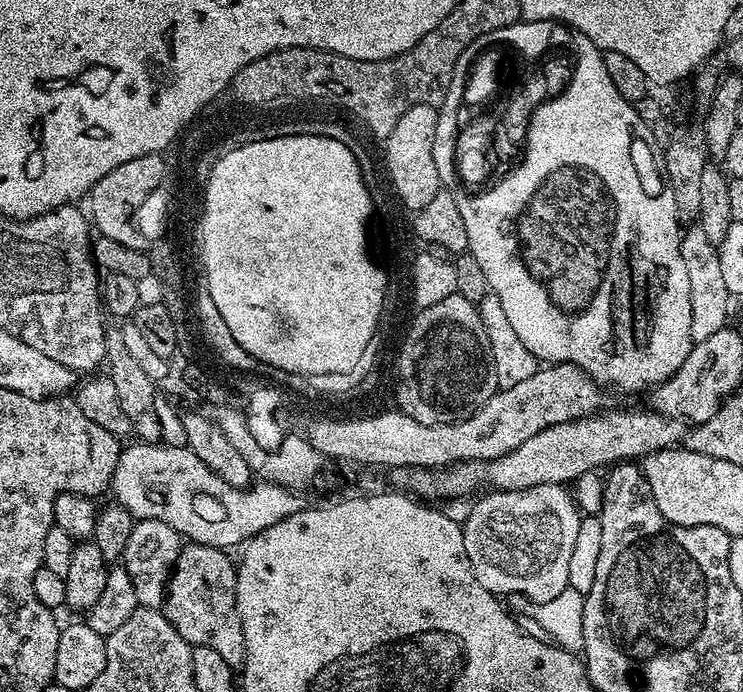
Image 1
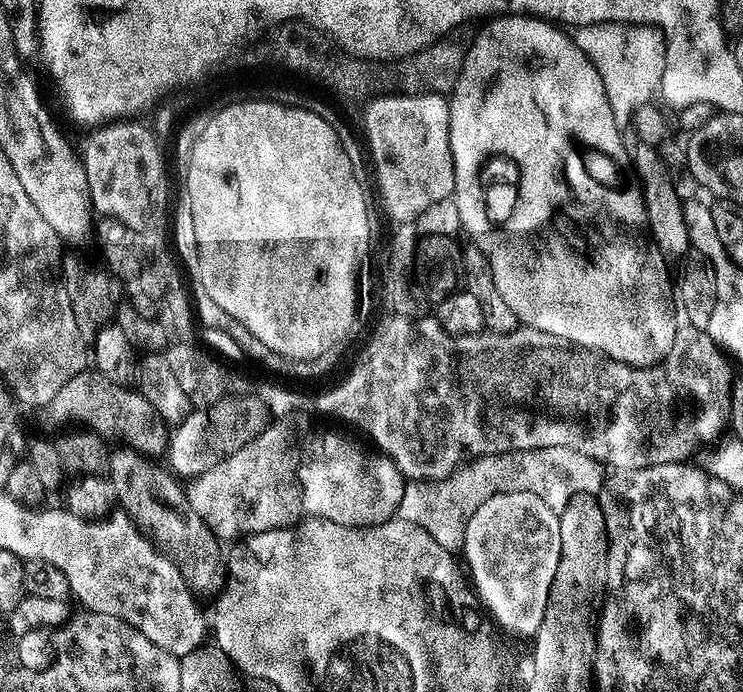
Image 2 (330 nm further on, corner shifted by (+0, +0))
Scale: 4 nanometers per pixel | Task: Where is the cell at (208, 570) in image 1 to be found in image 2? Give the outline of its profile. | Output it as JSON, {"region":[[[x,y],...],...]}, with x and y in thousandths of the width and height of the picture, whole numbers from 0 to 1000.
{"region":[[[152,646],[145,655],[143,688],[151,695],[155,727],[171,740],[190,764],[202,770],[203,779],[217,798],[231,808],[234,818],[265,863],[289,863],[304,837],[304,803],[300,796],[296,799],[297,782],[277,762],[272,749],[249,738],[253,734],[249,707],[244,701],[241,705],[236,699],[238,695],[210,671],[214,669],[209,663],[197,660],[179,647]]]}

